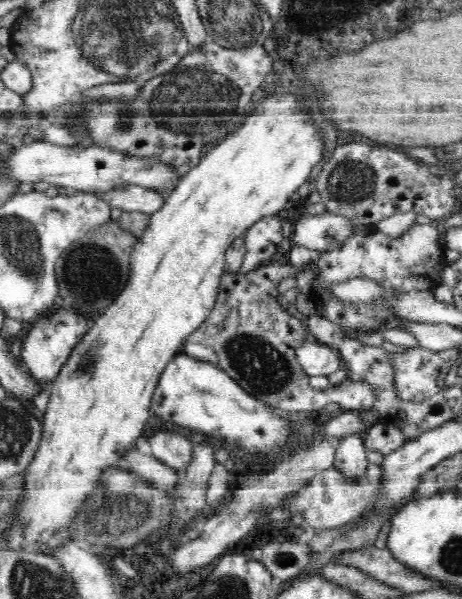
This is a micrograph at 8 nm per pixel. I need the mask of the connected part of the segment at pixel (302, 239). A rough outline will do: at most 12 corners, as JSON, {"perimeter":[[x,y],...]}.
{"perimeter":[[302,215],[293,245],[323,252],[356,233],[343,215]]}

